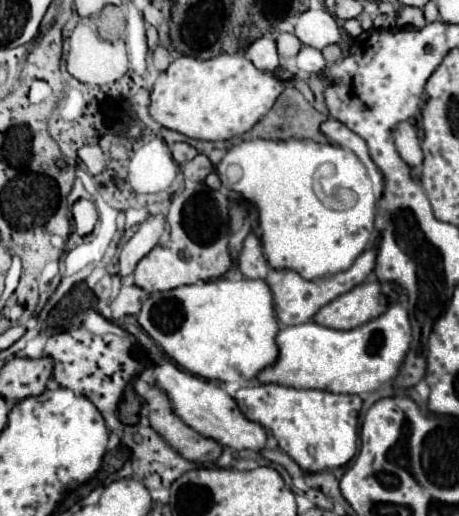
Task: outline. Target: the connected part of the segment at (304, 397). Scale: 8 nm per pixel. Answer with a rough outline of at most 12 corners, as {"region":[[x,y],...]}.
{"region":[[251,383],[243,415],[305,471],[357,453],[361,399]]}

